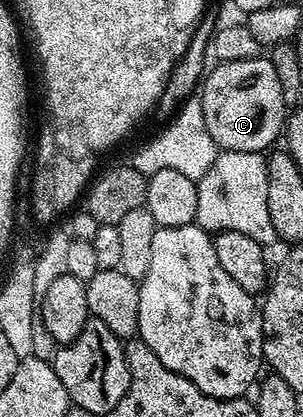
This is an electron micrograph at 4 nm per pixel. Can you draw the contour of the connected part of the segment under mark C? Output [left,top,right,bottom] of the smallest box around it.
[198,54,286,153]

